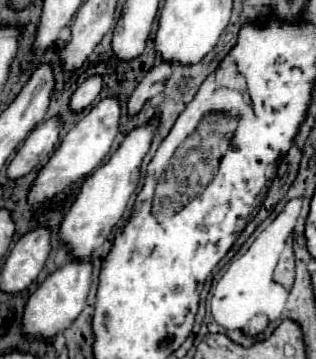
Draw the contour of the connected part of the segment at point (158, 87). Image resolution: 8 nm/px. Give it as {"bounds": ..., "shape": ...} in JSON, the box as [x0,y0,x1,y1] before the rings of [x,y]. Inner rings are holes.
{"bounds":[127,62,171,118],"shape":[[[161,62],[159,66],[155,66],[133,90],[133,94],[127,100],[127,114],[129,118],[133,118],[135,114],[139,114],[139,110],[143,108],[143,104],[153,98],[155,94],[161,94],[163,86],[165,86],[165,78],[171,72],[171,64]]]}

